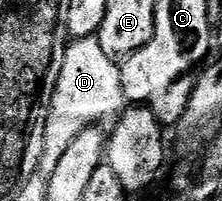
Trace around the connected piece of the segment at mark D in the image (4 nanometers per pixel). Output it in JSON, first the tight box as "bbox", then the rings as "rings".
{"bbox":[38,37,125,176],"rings":[[[98,37],[72,41],[65,52],[65,64],[61,68],[61,76],[53,92],[38,173],[49,176],[53,168],[61,164],[61,156],[65,156],[65,148],[69,148],[69,144],[73,144],[77,136],[103,124],[99,122],[105,121],[106,118],[118,119],[124,109],[125,99],[121,88],[119,66],[112,58],[105,56],[105,52],[101,52]]]}

